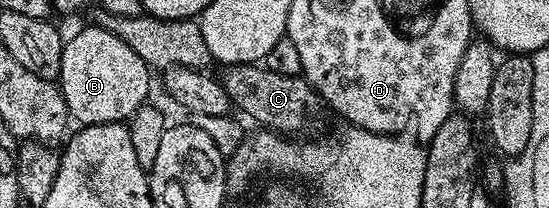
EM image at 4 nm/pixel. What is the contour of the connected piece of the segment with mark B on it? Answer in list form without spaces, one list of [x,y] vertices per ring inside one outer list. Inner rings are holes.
[[[87,25],[87,29],[80,30],[62,47],[57,84],[66,101],[66,110],[82,127],[107,125],[113,121],[129,122],[134,112],[147,104],[152,70],[128,43],[124,43],[124,39],[116,39],[112,31],[101,29],[99,25]]]

